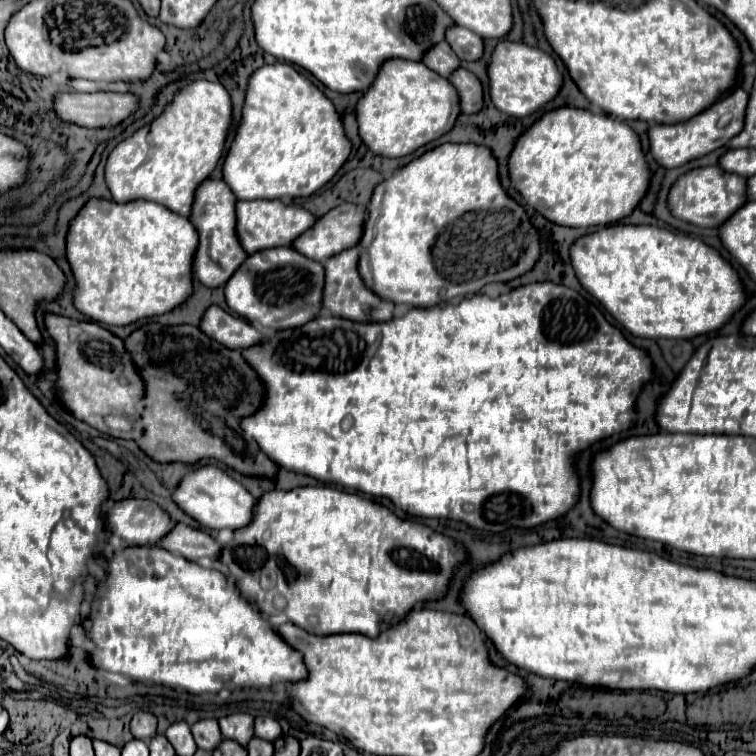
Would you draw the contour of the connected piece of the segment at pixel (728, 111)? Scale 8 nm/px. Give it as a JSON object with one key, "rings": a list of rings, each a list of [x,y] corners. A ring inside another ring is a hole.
{"rings":[[[737,89],[729,97],[717,101],[707,111],[695,115],[693,119],[689,119],[685,123],[653,125],[649,129],[653,159],[667,169],[675,169],[693,159],[709,155],[711,151],[719,149],[719,147],[725,147],[725,141],[729,141],[729,137],[735,137],[737,133],[741,133],[741,125],[745,125],[747,101],[749,101],[749,95],[743,89]]]}

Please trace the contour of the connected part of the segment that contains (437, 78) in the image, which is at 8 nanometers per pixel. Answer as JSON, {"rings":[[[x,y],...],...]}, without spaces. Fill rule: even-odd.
{"rings":[[[405,59],[385,61],[377,81],[357,103],[359,135],[373,153],[383,157],[405,157],[419,147],[437,141],[455,127],[459,113],[457,89],[449,85],[449,79],[433,73],[423,63]]]}

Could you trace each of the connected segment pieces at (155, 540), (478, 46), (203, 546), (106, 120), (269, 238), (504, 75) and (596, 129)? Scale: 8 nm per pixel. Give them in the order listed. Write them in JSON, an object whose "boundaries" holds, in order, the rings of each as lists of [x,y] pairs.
{"boundaries":[[[[125,499],[109,509],[107,525],[113,535],[125,539],[130,547],[159,545],[161,537],[173,529],[175,521],[153,501]]],[[[457,25],[447,29],[447,43],[453,47],[457,57],[463,61],[479,61],[485,51],[483,37]]],[[[183,523],[175,525],[175,529],[161,541],[161,547],[191,561],[197,561],[201,557],[217,561],[217,553],[221,553],[221,543],[215,537],[205,531],[191,529]]],[[[59,91],[55,93],[55,113],[61,121],[85,129],[115,127],[137,111],[139,99],[131,93],[115,91]]],[[[257,199],[237,203],[237,231],[247,253],[257,253],[259,249],[273,249],[273,247],[291,247],[301,233],[309,231],[315,225],[315,221],[317,217],[311,211],[285,205],[277,199],[275,201]]],[[[501,41],[495,47],[489,65],[489,77],[491,77],[491,101],[499,111],[513,117],[527,117],[539,111],[551,99],[555,99],[563,87],[563,73],[549,53],[529,47],[525,43],[511,41]]],[[[561,107],[545,113],[515,143],[509,157],[511,181],[523,195],[525,203],[545,215],[549,221],[565,227],[605,227],[629,217],[649,191],[651,167],[641,147],[639,135],[619,119],[599,115],[587,109]]]]}

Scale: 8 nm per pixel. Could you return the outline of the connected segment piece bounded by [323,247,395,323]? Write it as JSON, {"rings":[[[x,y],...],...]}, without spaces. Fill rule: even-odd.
{"rings":[[[357,247],[355,249],[345,249],[339,255],[331,257],[325,261],[325,271],[327,271],[327,281],[325,281],[325,307],[331,311],[335,317],[345,317],[349,321],[365,321],[365,323],[383,323],[393,319],[395,303],[385,301],[383,297],[377,297],[361,279],[357,273]]]}

